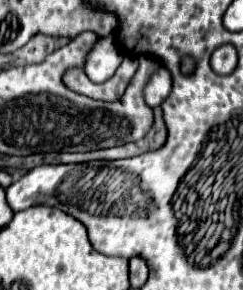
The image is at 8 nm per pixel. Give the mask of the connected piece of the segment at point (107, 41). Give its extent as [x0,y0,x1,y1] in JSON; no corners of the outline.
[84,35,120,83]

